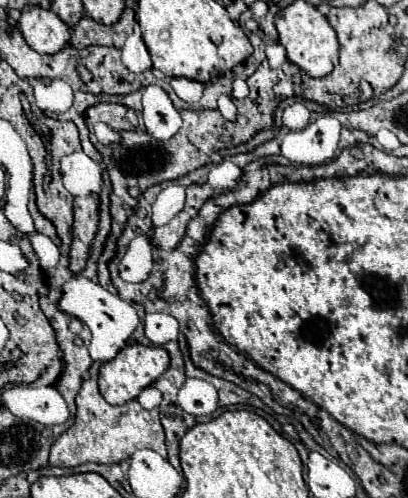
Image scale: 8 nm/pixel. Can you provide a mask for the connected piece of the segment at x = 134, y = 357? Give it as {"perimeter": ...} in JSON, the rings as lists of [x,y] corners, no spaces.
{"perimeter":[[[131,343],[117,353],[115,359],[107,361],[99,369],[99,393],[111,405],[123,405],[139,397],[139,393],[153,385],[155,379],[165,373],[169,367],[169,355],[163,347],[145,347],[139,343]]]}

